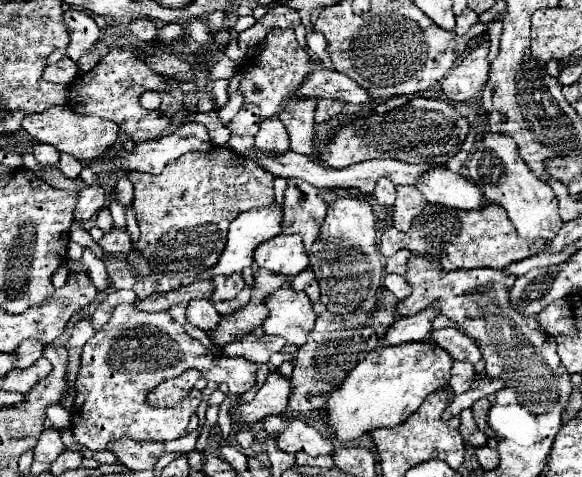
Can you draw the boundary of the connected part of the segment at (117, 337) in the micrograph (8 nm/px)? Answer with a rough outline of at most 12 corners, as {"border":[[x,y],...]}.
{"border":[[134,303],[84,345],[72,433],[112,439],[184,435],[202,401],[148,393],[186,369],[246,393],[258,363],[192,339],[168,311]]}

